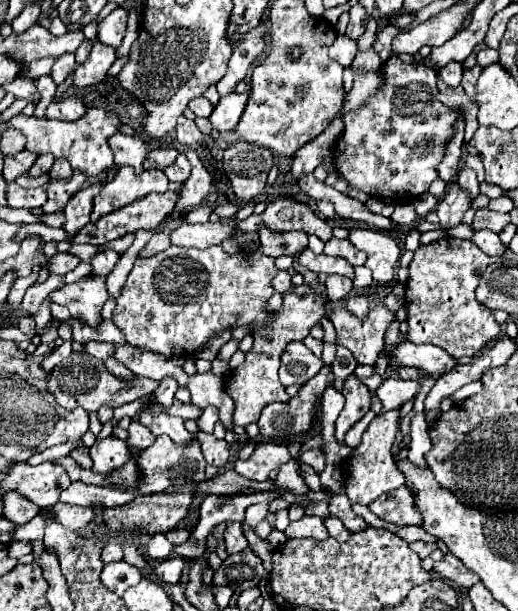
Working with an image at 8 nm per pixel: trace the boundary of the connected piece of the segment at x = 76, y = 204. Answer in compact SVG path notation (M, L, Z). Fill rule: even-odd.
M112 166L112 168L108 170L108 174L106 174L106 180L100 182L100 186L82 188L82 190L78 190L78 192L68 200L68 204L66 204L66 208L64 208L64 212L66 212L64 228L66 228L68 234L70 234L68 240L72 240L74 234L76 234L82 226L86 226L86 224L90 222L90 212L92 212L92 200L94 200L94 196L104 188L104 184L106 184L108 180L112 180L112 178L116 176L116 172L118 172L118 166Z

